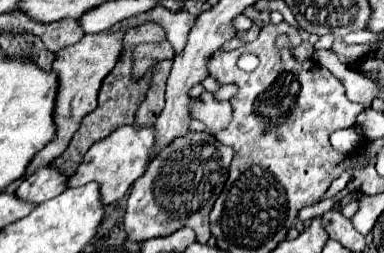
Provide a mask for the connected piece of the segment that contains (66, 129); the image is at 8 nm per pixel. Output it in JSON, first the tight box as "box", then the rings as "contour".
{"box":[27,16,143,176],"contour":[[[133,16],[127,18],[123,22],[119,22],[113,30],[105,30],[99,34],[85,34],[77,44],[61,48],[55,54],[55,62],[53,68],[55,72],[59,72],[59,100],[55,104],[55,118],[59,120],[59,132],[55,134],[55,140],[51,140],[51,144],[47,144],[47,148],[43,148],[43,152],[35,154],[35,160],[31,160],[31,168],[27,168],[27,176],[31,172],[35,172],[35,168],[43,166],[43,164],[51,164],[51,160],[55,160],[55,156],[63,154],[63,148],[67,148],[71,136],[75,134],[75,130],[79,128],[79,122],[85,114],[89,114],[93,108],[97,108],[97,92],[99,86],[103,82],[103,78],[111,72],[111,68],[117,64],[119,52],[121,52],[121,36],[125,34],[127,28],[131,28],[133,24],[141,24],[143,16]]]}

